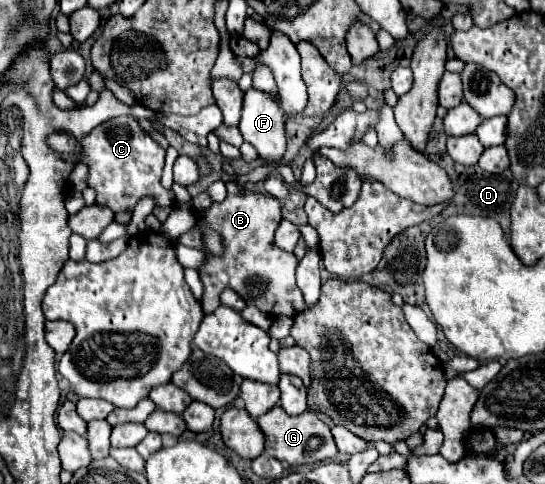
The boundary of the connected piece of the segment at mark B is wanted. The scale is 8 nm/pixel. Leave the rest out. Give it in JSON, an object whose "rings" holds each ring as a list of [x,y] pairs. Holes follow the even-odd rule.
{"rings":[[[228,184],[228,196],[224,202],[212,202],[208,210],[194,212],[196,214],[196,226],[182,234],[178,242],[182,242],[188,248],[196,248],[204,252],[204,264],[198,268],[200,280],[204,284],[204,296],[200,300],[204,314],[210,314],[220,304],[220,290],[227,288],[236,290],[240,294],[246,294],[248,304],[256,304],[262,312],[272,316],[298,316],[304,312],[304,298],[296,286],[296,266],[298,260],[292,252],[284,252],[274,246],[274,232],[282,220],[280,214],[280,202],[266,194],[254,194],[238,192],[238,184]],[[202,226],[212,228],[222,238],[222,254],[214,256],[204,246],[204,234]]]}

